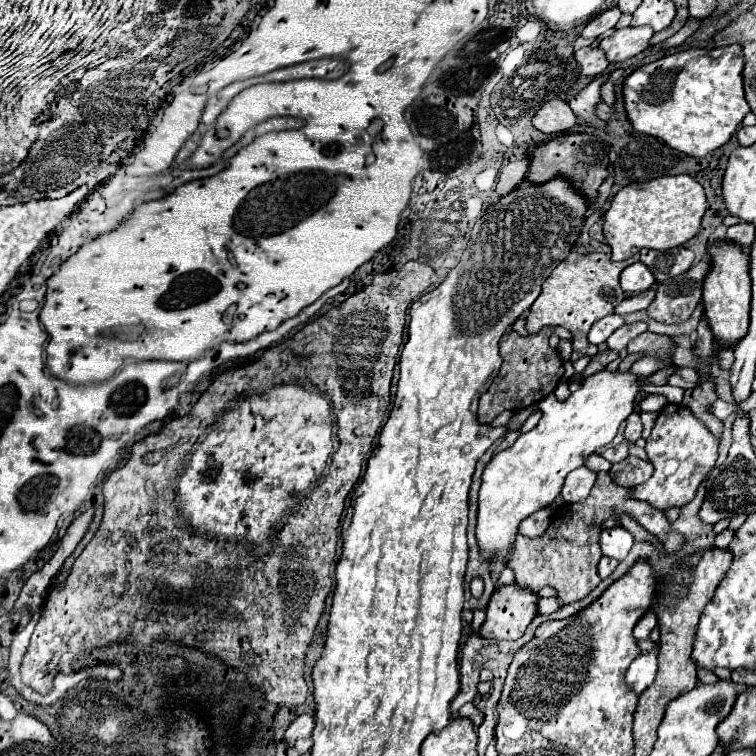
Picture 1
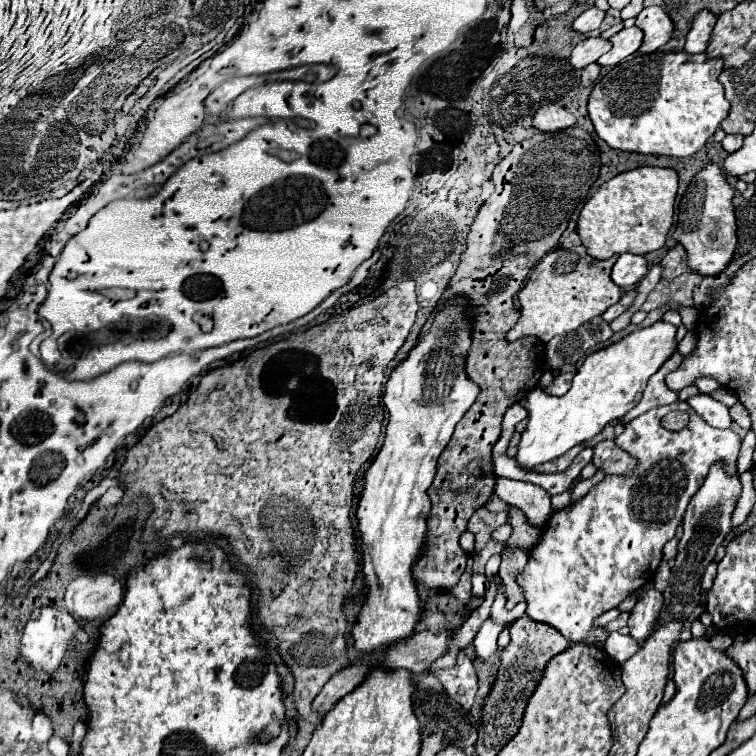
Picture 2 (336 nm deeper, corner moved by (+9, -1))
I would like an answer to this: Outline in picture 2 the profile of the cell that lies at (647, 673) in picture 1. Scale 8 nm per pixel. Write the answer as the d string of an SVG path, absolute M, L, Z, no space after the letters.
M646 584L642 592L644 596L638 598L636 606L630 612L630 620L628 620L630 636L636 642L644 642L652 634L652 628L658 618L658 610L662 608L662 594L652 584Z

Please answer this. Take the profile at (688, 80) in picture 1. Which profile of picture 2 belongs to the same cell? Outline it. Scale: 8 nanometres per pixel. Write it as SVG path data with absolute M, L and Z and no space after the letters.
M654 52L648 56L624 60L594 86L588 98L588 116L594 124L596 134L610 148L676 158L692 156L708 142L708 138L716 132L720 122L730 112L730 102L724 98L724 88L718 82L720 72L720 58L708 58L706 54Z

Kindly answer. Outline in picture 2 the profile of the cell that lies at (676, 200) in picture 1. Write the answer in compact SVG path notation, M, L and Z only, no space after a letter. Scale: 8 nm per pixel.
M642 166L606 180L582 206L578 216L576 232L586 246L586 252L596 260L606 260L612 254L622 252L648 254L660 250L672 226L676 192L678 176L672 168Z

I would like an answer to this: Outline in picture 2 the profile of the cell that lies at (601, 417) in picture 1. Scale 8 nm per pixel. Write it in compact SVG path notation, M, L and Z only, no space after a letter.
M658 320L648 328L638 328L598 352L592 352L572 380L572 388L556 398L540 386L530 390L520 404L528 410L528 426L518 446L518 464L532 470L538 464L554 460L572 446L590 440L612 420L620 420L640 402L648 378L676 352L676 326Z

